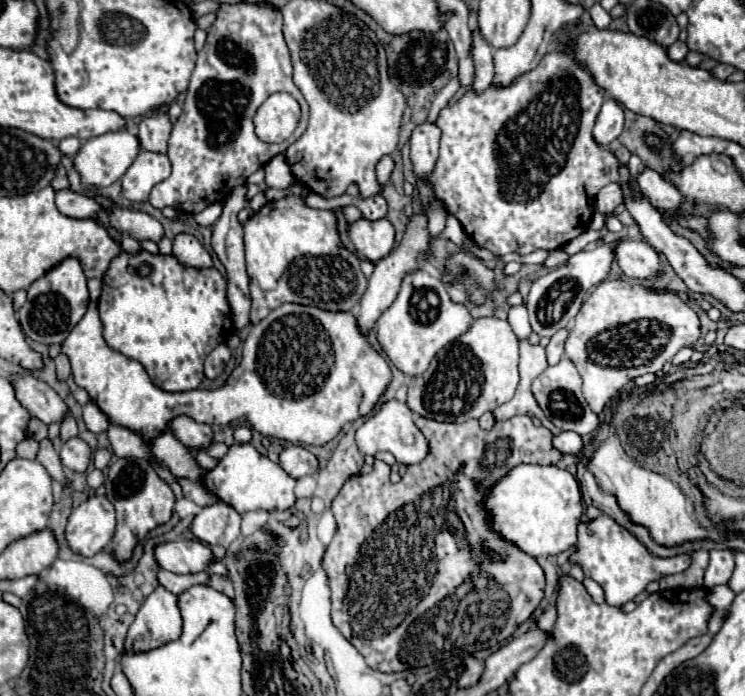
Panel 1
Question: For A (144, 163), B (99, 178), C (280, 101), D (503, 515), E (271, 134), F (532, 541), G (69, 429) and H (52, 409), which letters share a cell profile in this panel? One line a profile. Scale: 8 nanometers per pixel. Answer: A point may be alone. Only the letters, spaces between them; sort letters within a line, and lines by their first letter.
A
B
C E
D F
G
H

